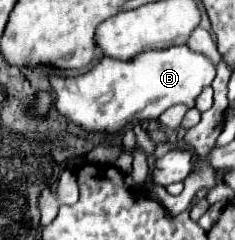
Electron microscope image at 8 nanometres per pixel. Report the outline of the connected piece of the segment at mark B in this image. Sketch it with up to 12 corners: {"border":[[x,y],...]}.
{"border":[[186,45],[54,77],[56,111],[118,135],[194,107],[214,65]]}

